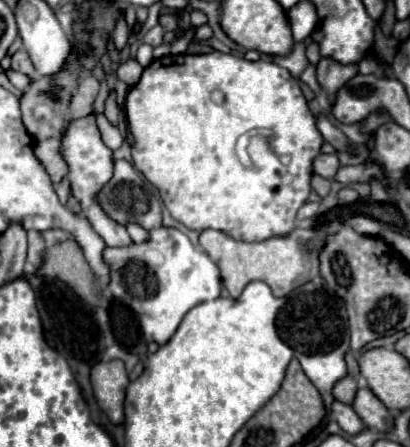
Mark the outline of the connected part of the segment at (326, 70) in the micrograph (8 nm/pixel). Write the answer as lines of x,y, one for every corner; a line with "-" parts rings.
321,58
317,64
317,80
327,90
329,102
335,100
337,90
359,72
357,64
339,64
331,58

